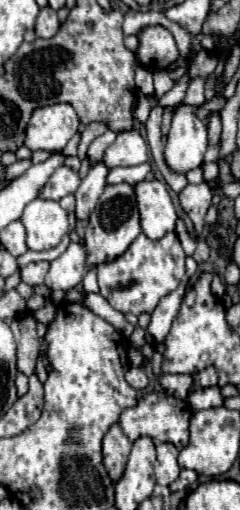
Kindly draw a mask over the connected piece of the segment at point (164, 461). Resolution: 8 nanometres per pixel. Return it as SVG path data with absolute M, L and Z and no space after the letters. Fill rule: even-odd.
M156 442L156 452L158 452L158 460L154 464L156 482L160 486L170 486L178 478L178 474L180 474L180 466L176 462L178 448L174 444L160 444L160 442Z

